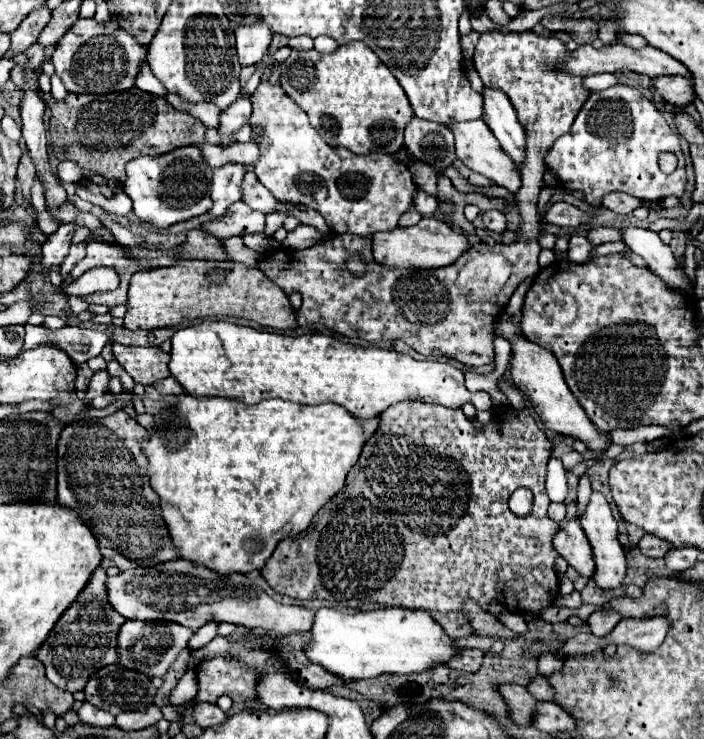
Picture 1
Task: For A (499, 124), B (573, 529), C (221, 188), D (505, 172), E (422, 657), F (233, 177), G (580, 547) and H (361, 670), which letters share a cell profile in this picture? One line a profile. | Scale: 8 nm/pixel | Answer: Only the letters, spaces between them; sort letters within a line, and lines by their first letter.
A
B G
C F
D
E H

